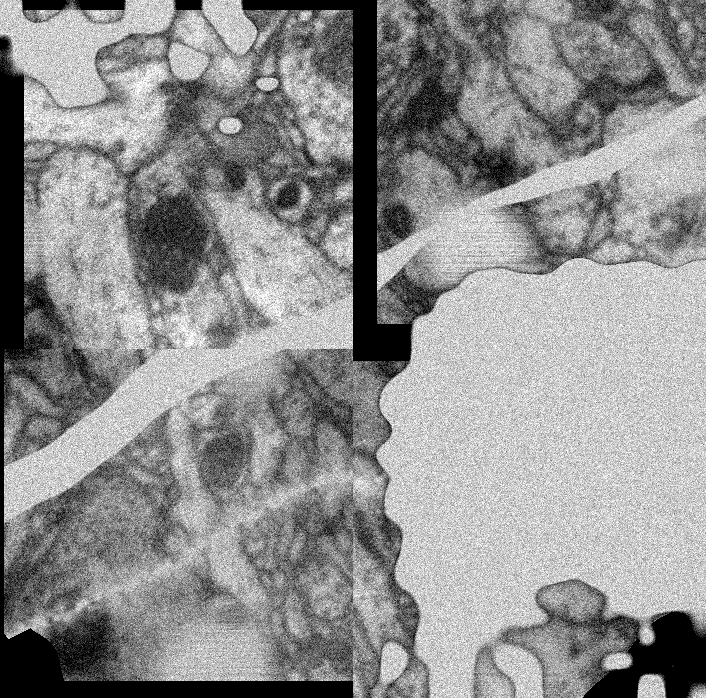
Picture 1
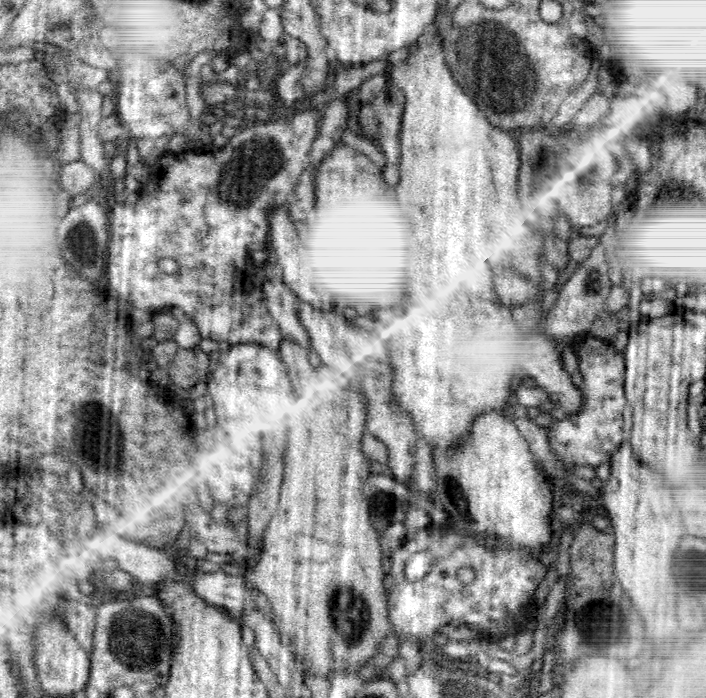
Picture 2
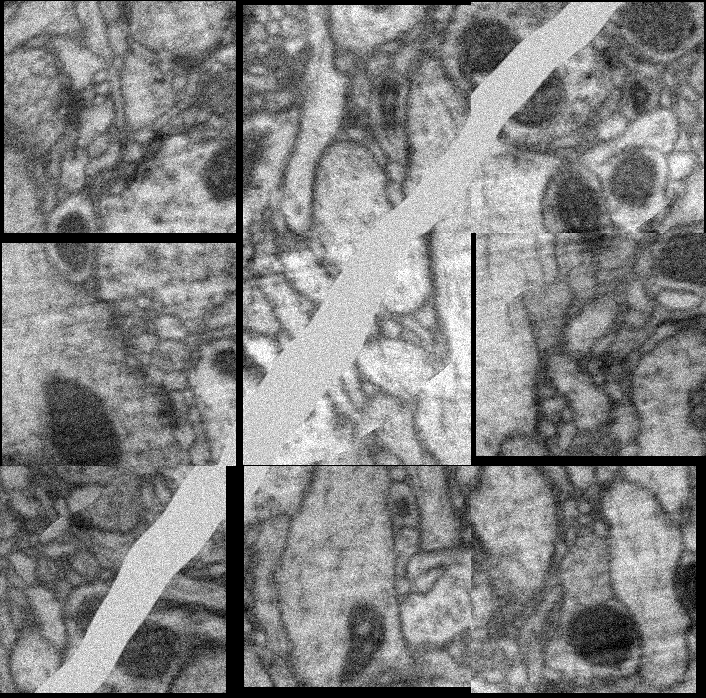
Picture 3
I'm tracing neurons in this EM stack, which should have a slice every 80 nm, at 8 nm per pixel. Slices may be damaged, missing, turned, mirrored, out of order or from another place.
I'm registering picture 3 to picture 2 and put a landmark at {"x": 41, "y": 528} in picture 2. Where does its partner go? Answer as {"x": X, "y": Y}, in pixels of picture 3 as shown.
{"x": 13, "y": 499}

